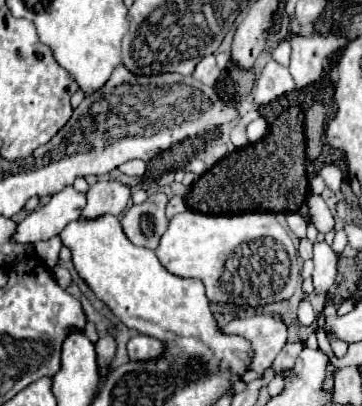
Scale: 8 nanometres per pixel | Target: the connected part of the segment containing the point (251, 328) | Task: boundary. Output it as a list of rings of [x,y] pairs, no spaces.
[[[273,315],[233,319],[225,327],[221,327],[221,331],[225,335],[241,335],[251,343],[251,349],[253,349],[253,357],[249,363],[251,371],[269,369],[287,341],[287,327],[279,317],[273,317]]]

